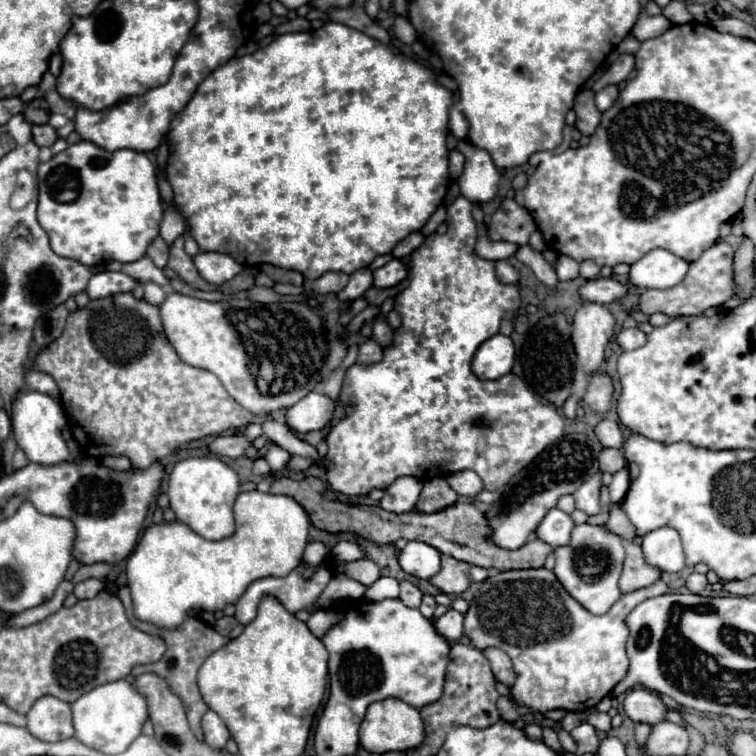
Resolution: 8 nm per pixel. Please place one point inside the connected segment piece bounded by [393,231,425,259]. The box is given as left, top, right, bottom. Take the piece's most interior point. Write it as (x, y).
(415, 239)

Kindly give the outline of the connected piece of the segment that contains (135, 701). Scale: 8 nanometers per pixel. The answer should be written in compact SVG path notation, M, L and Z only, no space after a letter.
M125 679L91 689L89 693L81 695L71 705L71 709L73 709L75 737L83 745L97 749L101 753L107 753L107 755L123 753L141 735L143 723L149 719L147 699L135 689L135 685L131 685Z

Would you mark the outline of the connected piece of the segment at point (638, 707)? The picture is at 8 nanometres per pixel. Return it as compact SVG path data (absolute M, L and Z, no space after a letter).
M637 687L631 689L623 701L625 715L631 717L635 723L647 723L647 725L657 725L665 721L667 717L667 707L661 701L661 697L649 689Z

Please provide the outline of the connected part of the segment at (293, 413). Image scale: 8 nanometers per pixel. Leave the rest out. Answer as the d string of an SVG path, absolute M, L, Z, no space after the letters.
M311 391L287 411L287 425L297 433L323 429L335 413L335 401L325 393Z

